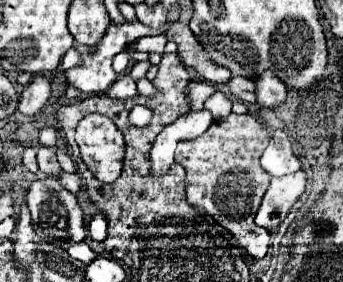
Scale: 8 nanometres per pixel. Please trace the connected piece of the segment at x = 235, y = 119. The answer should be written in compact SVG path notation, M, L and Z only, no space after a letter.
M230 113L226 119L214 121L200 137L178 143L175 151L175 162L186 169L188 203L214 217L236 237L238 245L256 259L262 259L270 245L270 233L254 223L254 215L270 183L270 175L260 167L260 157L268 141L270 133L252 115Z

